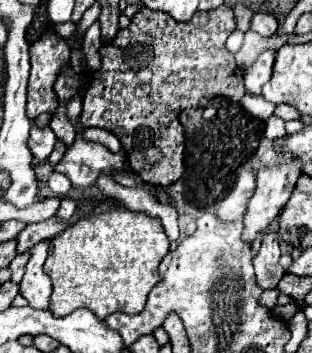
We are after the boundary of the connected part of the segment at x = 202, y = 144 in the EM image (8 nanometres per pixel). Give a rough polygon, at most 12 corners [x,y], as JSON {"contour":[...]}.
{"contour":[[224,97],[184,121],[184,195],[208,207],[254,155],[264,121]]}

